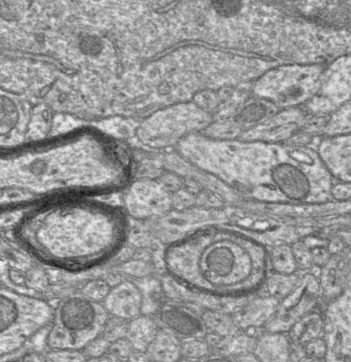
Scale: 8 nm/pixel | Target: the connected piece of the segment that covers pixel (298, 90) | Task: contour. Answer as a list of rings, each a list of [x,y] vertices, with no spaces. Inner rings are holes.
[[[289,64],[270,69],[253,82],[252,96],[268,99],[280,109],[303,106],[317,92],[326,66]]]

